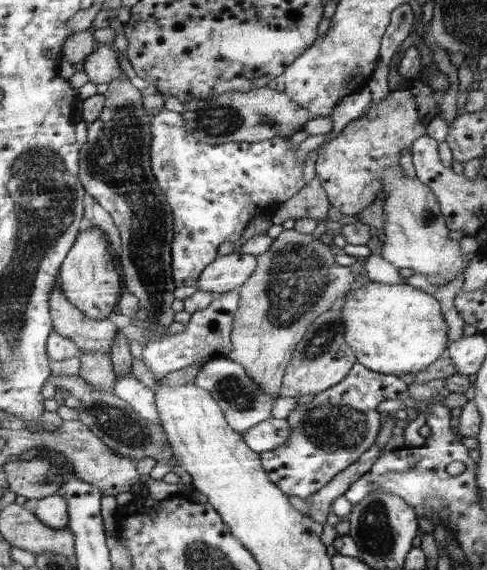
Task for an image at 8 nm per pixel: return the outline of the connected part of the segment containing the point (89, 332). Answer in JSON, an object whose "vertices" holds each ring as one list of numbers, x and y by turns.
{"vertices":[[60,281,55,282,50,291,50,312,52,313,53,331,70,338,82,353,100,351,110,354,109,350,120,329,110,320,92,320,76,309,68,298,64,297]]}

